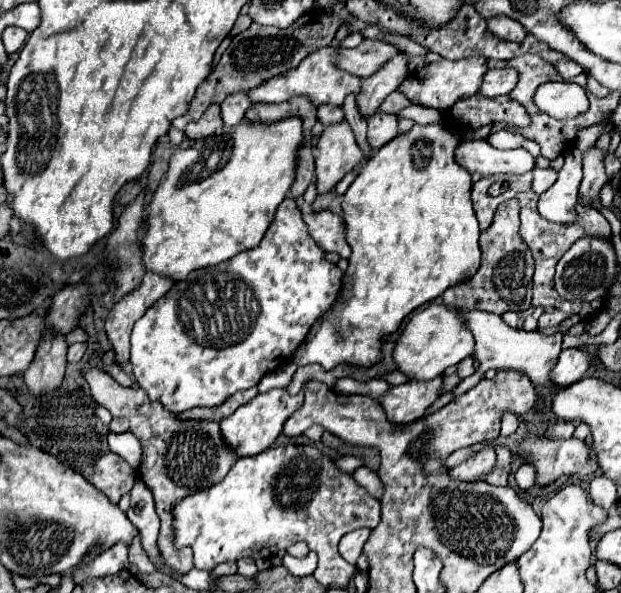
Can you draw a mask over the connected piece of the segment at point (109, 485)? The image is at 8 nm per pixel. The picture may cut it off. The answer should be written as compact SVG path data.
M106 453L98 459L94 467L94 487L100 489L112 503L118 503L118 499L132 489L136 483L134 469L116 453Z

